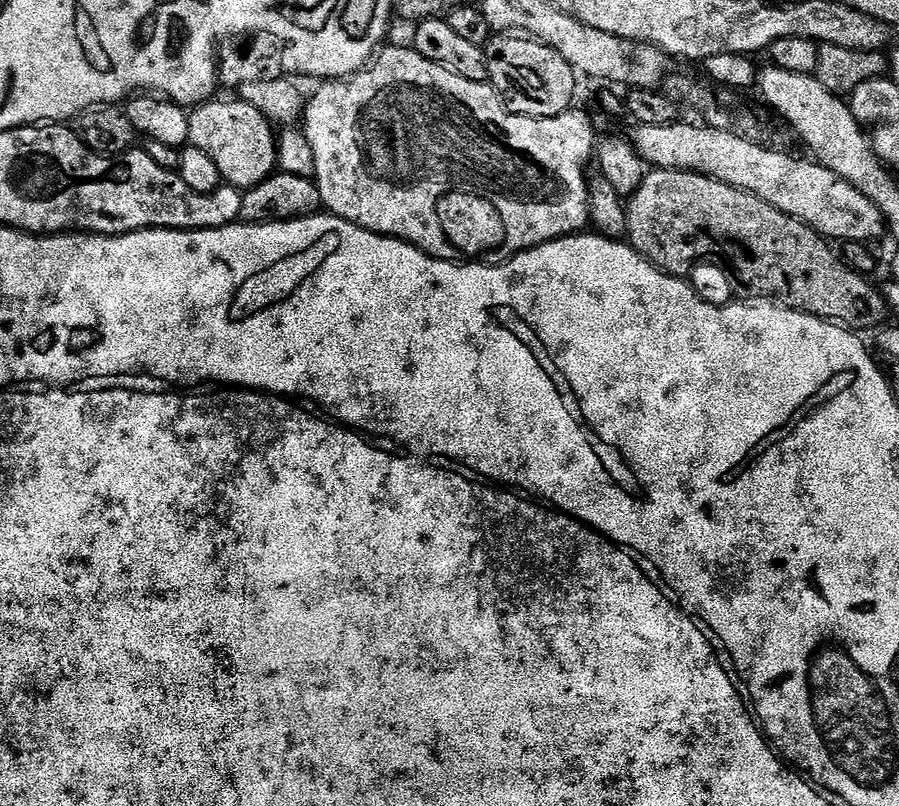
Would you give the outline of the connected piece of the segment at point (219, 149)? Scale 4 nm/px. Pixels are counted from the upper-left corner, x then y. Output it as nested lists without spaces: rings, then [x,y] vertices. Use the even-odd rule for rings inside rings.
[[[213,98],[188,112],[188,144],[202,150],[218,165],[218,174],[225,185],[241,190],[258,186],[277,171],[277,129],[260,110],[241,98],[220,99]]]

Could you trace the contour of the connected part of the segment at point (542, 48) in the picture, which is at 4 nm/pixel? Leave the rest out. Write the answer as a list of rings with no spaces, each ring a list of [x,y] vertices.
[[[500,34],[484,48],[488,80],[505,104],[522,116],[560,116],[573,107],[577,73],[554,49],[520,34]]]

